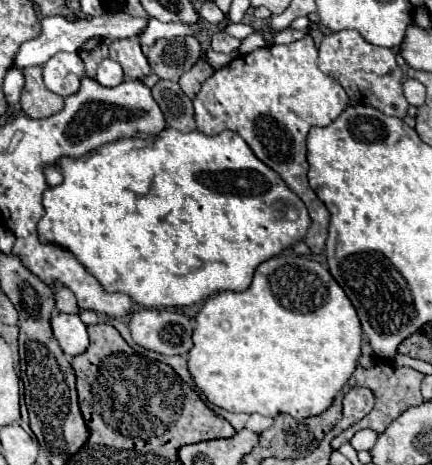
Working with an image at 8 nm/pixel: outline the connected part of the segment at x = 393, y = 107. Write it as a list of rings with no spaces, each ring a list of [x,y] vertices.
[[[337,31],[327,35],[319,45],[319,69],[333,77],[349,95],[353,103],[371,105],[385,115],[403,119],[407,115],[407,99],[403,95],[401,77],[403,71],[395,61],[395,51],[367,43],[357,31]]]

